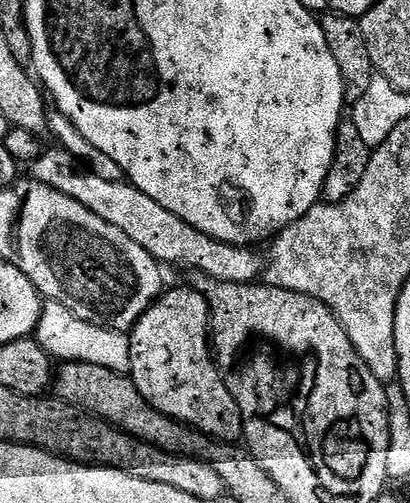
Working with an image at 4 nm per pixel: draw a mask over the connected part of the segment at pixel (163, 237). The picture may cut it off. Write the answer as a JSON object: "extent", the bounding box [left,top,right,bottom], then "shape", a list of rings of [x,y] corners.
{"extent":[31,148,266,283],"shape":[[[63,148],[45,149],[45,152],[38,161],[31,163],[31,177],[37,182],[46,184],[74,200],[78,204],[86,204],[94,216],[102,216],[106,224],[114,224],[114,228],[119,228],[121,232],[126,232],[134,244],[142,244],[146,252],[161,264],[169,262],[172,266],[185,266],[188,272],[199,272],[217,278],[219,282],[250,282],[255,283],[256,278],[265,273],[266,262],[262,257],[255,254],[255,249],[248,246],[233,246],[228,250],[229,242],[223,242],[217,238],[206,236],[198,228],[186,224],[174,212],[162,208],[158,200],[150,200],[146,192],[132,185],[125,180],[115,183],[113,181],[102,180],[101,177],[92,174],[87,168],[81,168],[70,151]]]}

